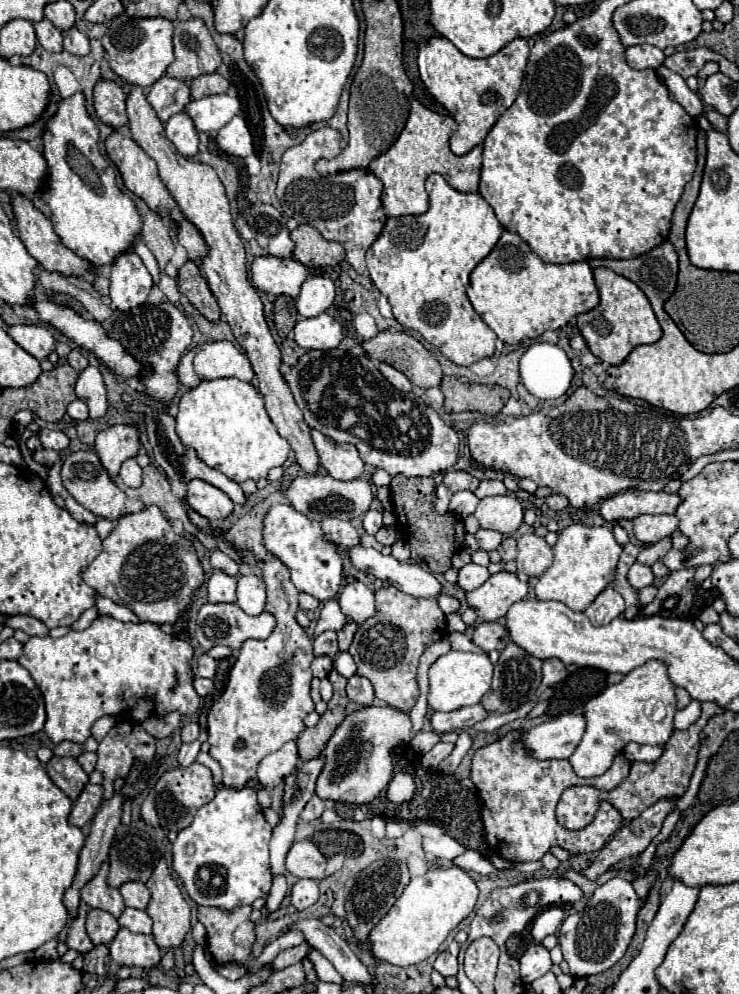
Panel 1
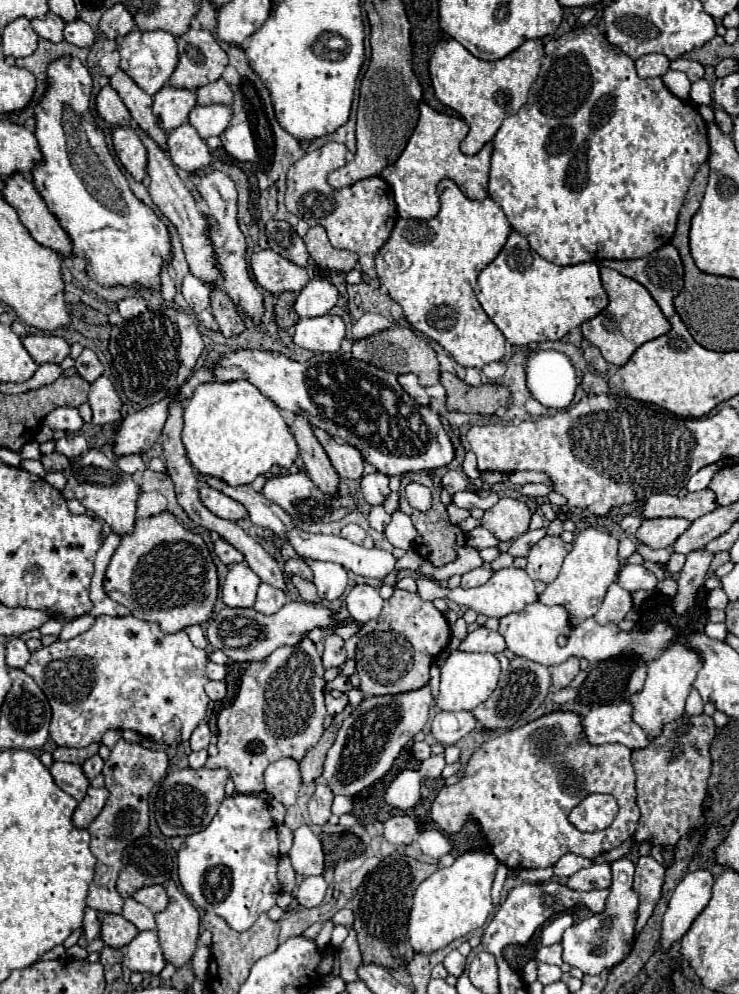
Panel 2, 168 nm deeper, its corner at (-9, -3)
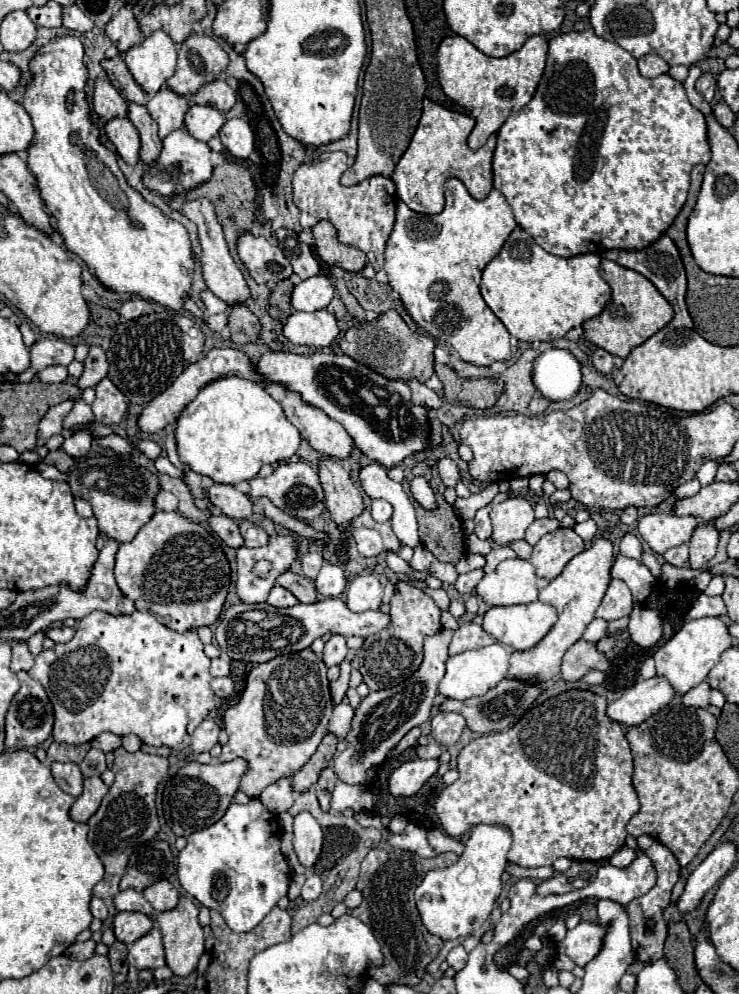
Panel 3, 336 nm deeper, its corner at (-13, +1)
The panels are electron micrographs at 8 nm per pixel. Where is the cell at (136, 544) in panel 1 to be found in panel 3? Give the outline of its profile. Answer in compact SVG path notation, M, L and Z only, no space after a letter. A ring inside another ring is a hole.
M156 510L150 522L140 528L136 538L132 542L124 542L118 548L114 576L122 594L136 604L136 610L152 612L156 614L160 624L176 632L186 632L186 630L210 626L216 622L228 594L230 566L216 538L210 536L210 532L206 532L200 524L190 522L180 512Z

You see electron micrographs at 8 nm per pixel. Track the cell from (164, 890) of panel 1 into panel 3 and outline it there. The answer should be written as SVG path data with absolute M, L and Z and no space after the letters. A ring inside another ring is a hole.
M180 896L174 910L156 914L154 922L160 926L166 950L166 964L178 976L188 976L196 970L204 954L204 934L198 924L198 906L192 896Z

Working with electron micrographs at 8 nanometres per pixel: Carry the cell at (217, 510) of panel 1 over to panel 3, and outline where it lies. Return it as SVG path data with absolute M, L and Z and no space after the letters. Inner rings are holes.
M212 484L208 488L208 498L222 514L236 518L236 520L248 520L252 516L252 502L246 494L238 492L234 486L226 484Z

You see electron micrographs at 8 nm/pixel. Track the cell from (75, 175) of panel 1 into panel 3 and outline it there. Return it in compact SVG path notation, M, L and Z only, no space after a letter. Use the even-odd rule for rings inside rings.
M62 36L42 46L36 58L32 58L32 74L34 78L22 102L36 130L34 140L28 146L28 168L38 180L40 196L48 212L56 218L56 230L62 234L66 248L84 260L106 288L156 300L168 310L180 310L190 292L194 268L188 232L180 222L164 216L160 208L148 204L140 192L126 182L118 168L116 154L100 142L100 130L90 120L90 106L84 92L88 70L80 38Z

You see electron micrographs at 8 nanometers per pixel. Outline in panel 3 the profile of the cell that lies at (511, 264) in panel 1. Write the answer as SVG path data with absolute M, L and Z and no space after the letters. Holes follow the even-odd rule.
M520 226L514 228L500 254L484 268L480 292L508 332L522 342L550 342L562 338L570 328L598 316L612 294L608 282L600 274L598 254L580 254L572 258L552 256Z

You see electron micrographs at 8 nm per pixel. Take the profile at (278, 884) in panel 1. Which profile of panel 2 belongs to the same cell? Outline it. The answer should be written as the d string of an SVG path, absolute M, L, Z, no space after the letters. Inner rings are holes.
M282 856L280 864L278 864L278 880L280 880L284 892L292 892L296 888L296 872L286 856Z

